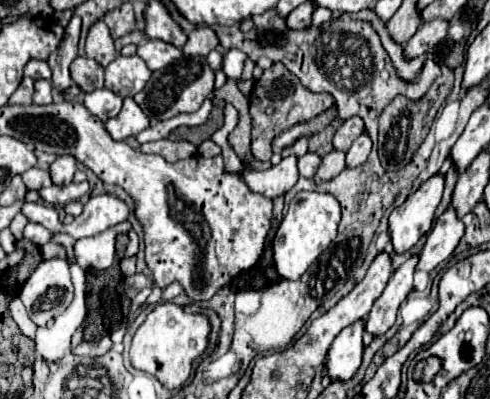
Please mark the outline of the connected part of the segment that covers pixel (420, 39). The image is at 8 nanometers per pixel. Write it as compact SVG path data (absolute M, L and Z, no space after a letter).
M435 19L435 21L427 21L419 27L419 31L405 43L403 47L403 55L405 59L415 59L423 53L427 53L431 47L435 47L441 39L445 39L449 29L449 23L443 19Z

